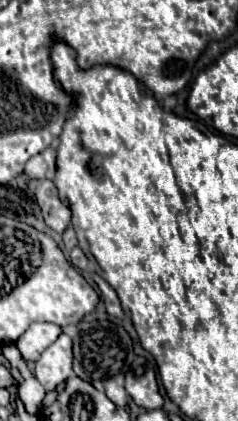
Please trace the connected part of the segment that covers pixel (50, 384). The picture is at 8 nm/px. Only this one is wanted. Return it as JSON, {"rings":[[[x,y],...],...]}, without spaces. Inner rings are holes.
{"rings":[[[60,334],[58,340],[44,350],[36,360],[34,374],[46,392],[56,390],[72,376],[72,340],[66,334]]]}

